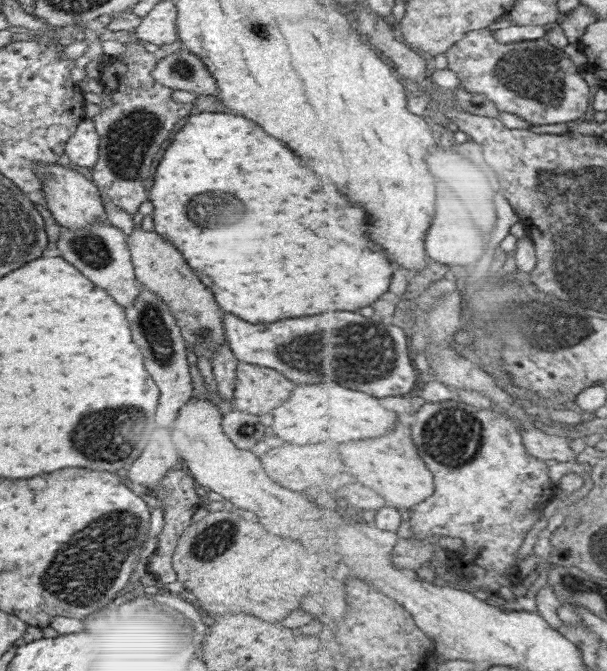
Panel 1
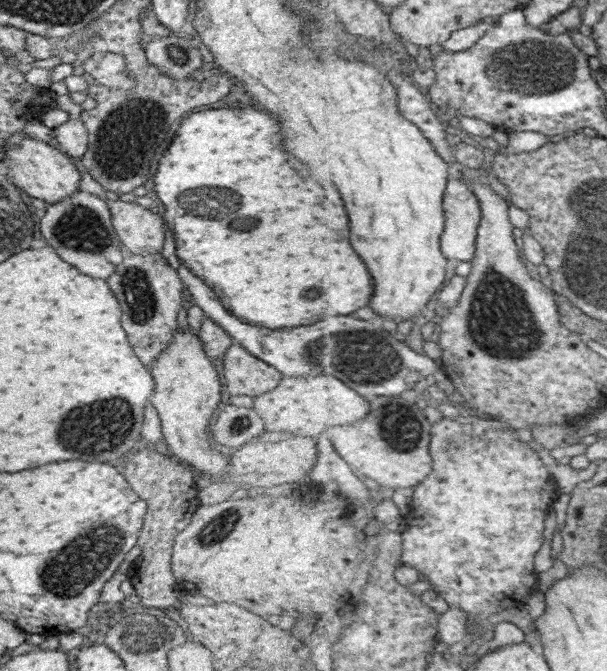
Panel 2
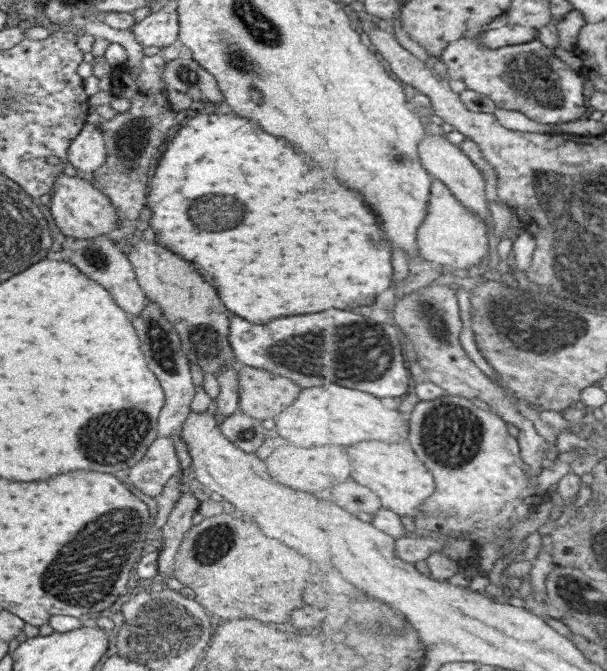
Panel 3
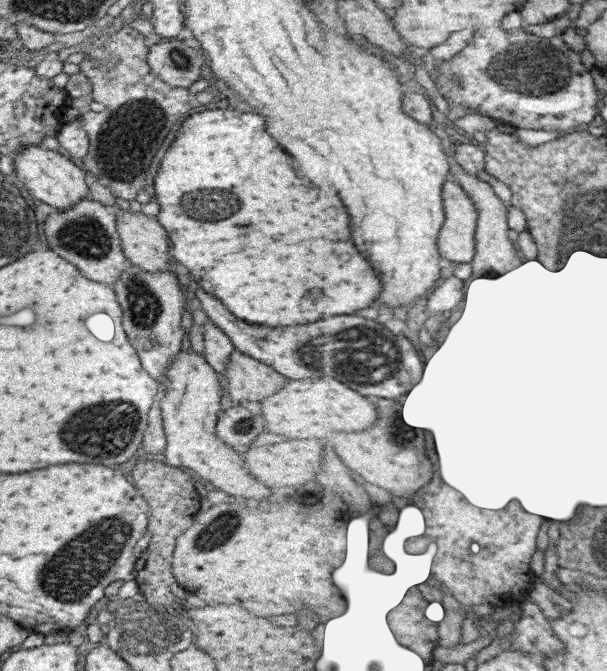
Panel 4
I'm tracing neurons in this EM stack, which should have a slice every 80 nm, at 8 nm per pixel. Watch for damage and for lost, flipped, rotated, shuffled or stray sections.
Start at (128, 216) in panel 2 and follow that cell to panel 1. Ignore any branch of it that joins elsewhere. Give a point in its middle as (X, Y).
(159, 267)

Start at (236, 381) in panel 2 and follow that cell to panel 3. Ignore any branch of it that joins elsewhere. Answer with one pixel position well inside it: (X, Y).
(263, 395)

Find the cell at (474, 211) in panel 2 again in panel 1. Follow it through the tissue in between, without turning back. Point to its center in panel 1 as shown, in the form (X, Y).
(455, 239)

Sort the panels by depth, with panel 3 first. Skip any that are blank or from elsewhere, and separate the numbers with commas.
3, 1, 4, 2

